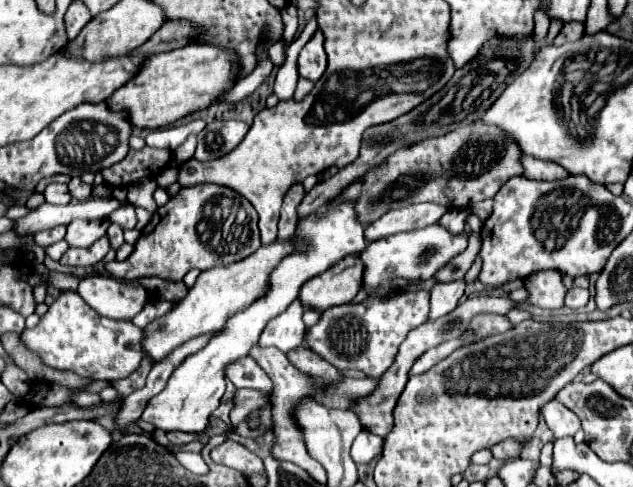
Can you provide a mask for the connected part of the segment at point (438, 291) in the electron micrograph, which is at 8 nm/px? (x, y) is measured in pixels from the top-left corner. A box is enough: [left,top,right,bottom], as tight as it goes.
[428,280,466,320]

